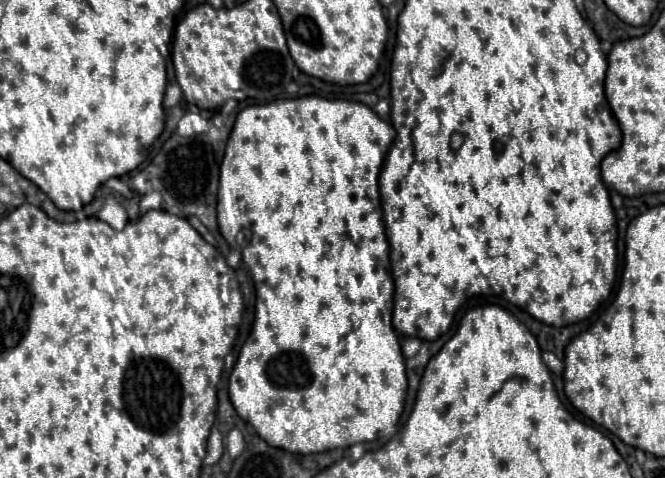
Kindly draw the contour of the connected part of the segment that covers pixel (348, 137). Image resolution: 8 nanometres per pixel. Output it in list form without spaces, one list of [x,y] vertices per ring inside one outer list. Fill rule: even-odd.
[[[304,96],[296,100],[276,100],[272,104],[248,106],[244,108],[232,134],[228,138],[226,154],[220,166],[220,188],[218,188],[218,226],[222,236],[232,248],[242,252],[242,260],[248,266],[254,288],[256,288],[256,316],[250,336],[246,338],[238,362],[230,374],[230,400],[238,416],[250,422],[260,438],[270,446],[288,450],[292,454],[316,454],[334,448],[348,448],[358,442],[372,442],[384,430],[396,426],[400,420],[404,398],[406,398],[406,366],[404,354],[396,330],[392,328],[392,308],[394,308],[394,280],[390,272],[390,246],[386,240],[386,228],[382,220],[382,202],[378,190],[378,174],[382,162],[396,138],[394,128],[380,120],[378,114],[358,102],[346,100],[324,100],[318,96]],[[246,232],[248,240],[242,242],[238,236]]]

